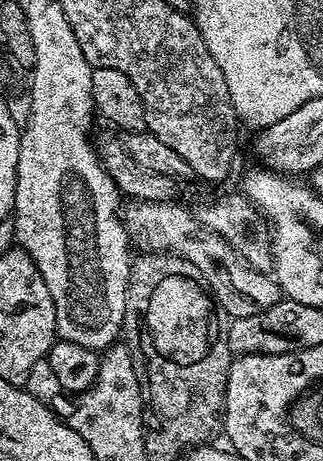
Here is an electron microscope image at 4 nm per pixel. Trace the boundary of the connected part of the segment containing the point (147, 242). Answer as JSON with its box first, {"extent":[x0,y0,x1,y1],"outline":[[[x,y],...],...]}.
{"extent":[123,199,282,319],"outline":[[[139,199],[126,202],[123,207],[123,222],[134,248],[179,255],[182,259],[191,261],[191,265],[199,269],[206,288],[215,293],[216,302],[226,316],[238,319],[254,315],[260,308],[275,305],[282,298],[280,287],[268,274],[265,276],[261,271],[252,271],[247,264],[240,263],[237,260],[238,252],[226,245],[220,235],[201,224],[196,214],[189,212],[188,215],[181,201],[152,203]]]}

